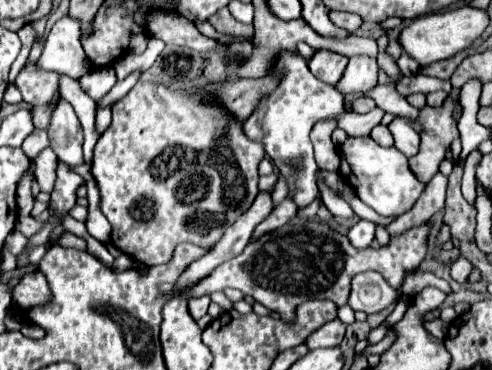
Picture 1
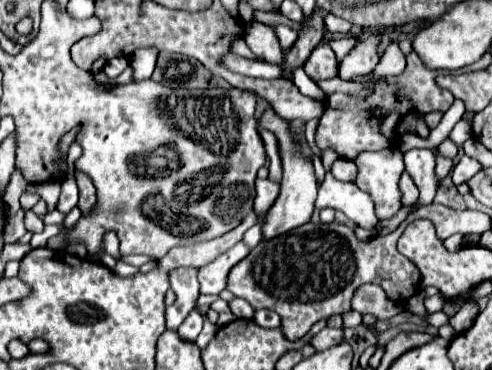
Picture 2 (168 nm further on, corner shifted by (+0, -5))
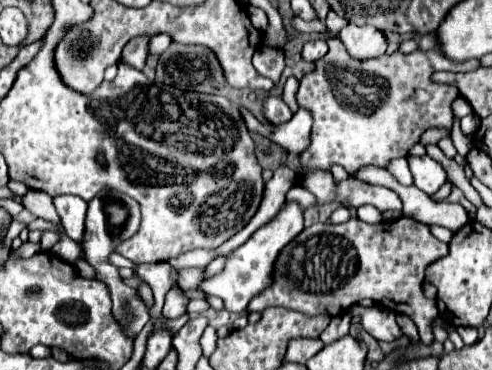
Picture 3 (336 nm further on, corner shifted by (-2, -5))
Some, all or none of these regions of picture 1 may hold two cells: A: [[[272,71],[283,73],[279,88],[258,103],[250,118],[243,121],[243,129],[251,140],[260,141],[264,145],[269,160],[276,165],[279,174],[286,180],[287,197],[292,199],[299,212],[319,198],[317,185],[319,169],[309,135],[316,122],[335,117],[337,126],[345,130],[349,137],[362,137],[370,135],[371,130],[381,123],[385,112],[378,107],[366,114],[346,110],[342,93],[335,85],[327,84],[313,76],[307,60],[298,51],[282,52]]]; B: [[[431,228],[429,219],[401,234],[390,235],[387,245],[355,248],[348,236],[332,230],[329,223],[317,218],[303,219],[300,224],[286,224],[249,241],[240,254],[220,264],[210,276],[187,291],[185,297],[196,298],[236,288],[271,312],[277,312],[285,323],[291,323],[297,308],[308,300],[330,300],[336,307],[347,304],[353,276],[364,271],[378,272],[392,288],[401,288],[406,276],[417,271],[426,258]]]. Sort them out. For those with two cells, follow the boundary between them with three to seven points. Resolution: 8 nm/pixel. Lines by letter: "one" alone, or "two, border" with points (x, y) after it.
A: one
B: one

